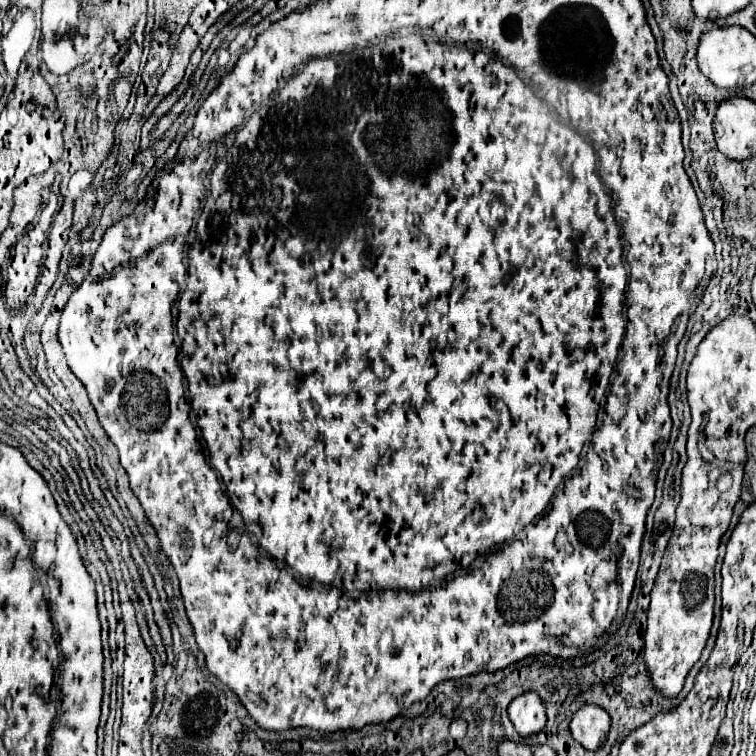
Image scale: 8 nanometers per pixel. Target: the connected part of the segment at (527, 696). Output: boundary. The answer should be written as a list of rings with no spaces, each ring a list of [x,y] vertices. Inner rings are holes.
[[[527,691],[527,693],[519,695],[517,699],[513,699],[509,705],[509,719],[513,721],[515,729],[523,737],[541,731],[547,723],[545,705],[543,705],[541,697],[533,691]]]

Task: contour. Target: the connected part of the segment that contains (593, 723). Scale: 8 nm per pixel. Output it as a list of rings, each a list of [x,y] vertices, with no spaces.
[[[583,705],[569,723],[573,739],[589,751],[597,751],[607,741],[609,725],[609,713],[597,705]]]

